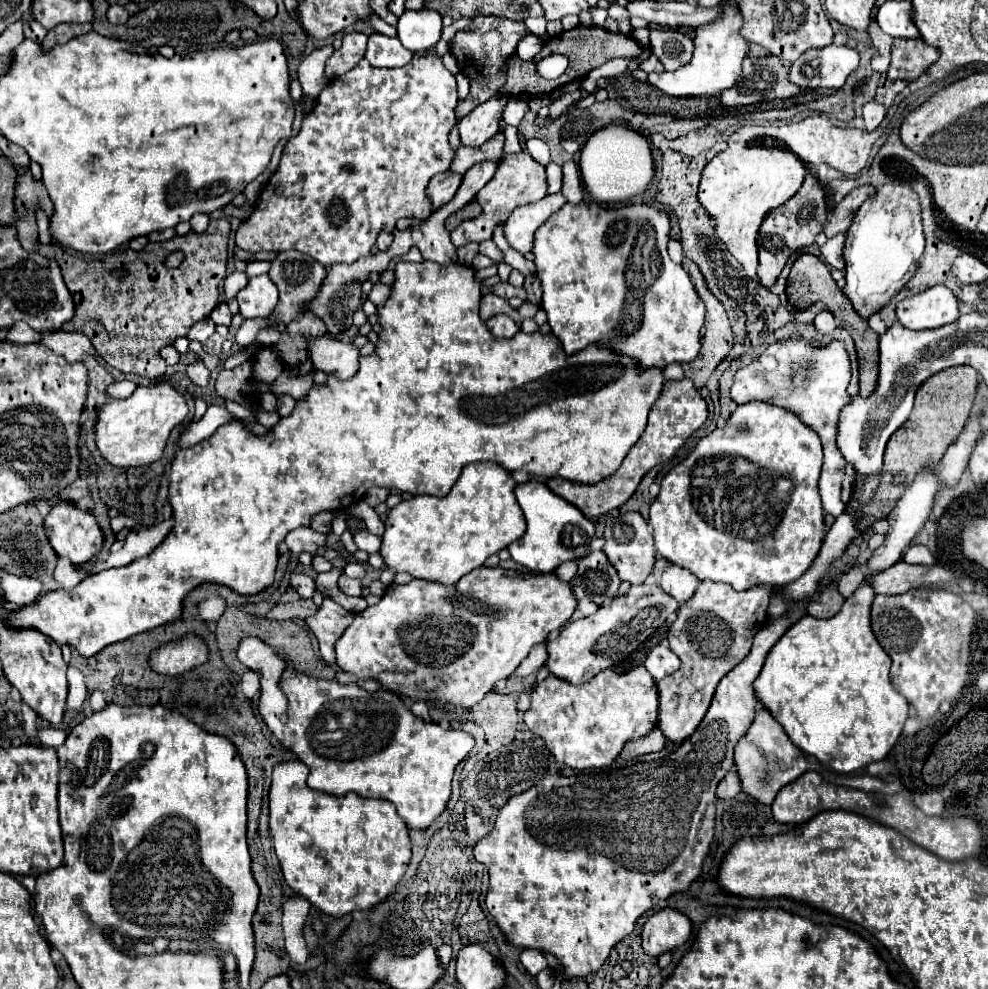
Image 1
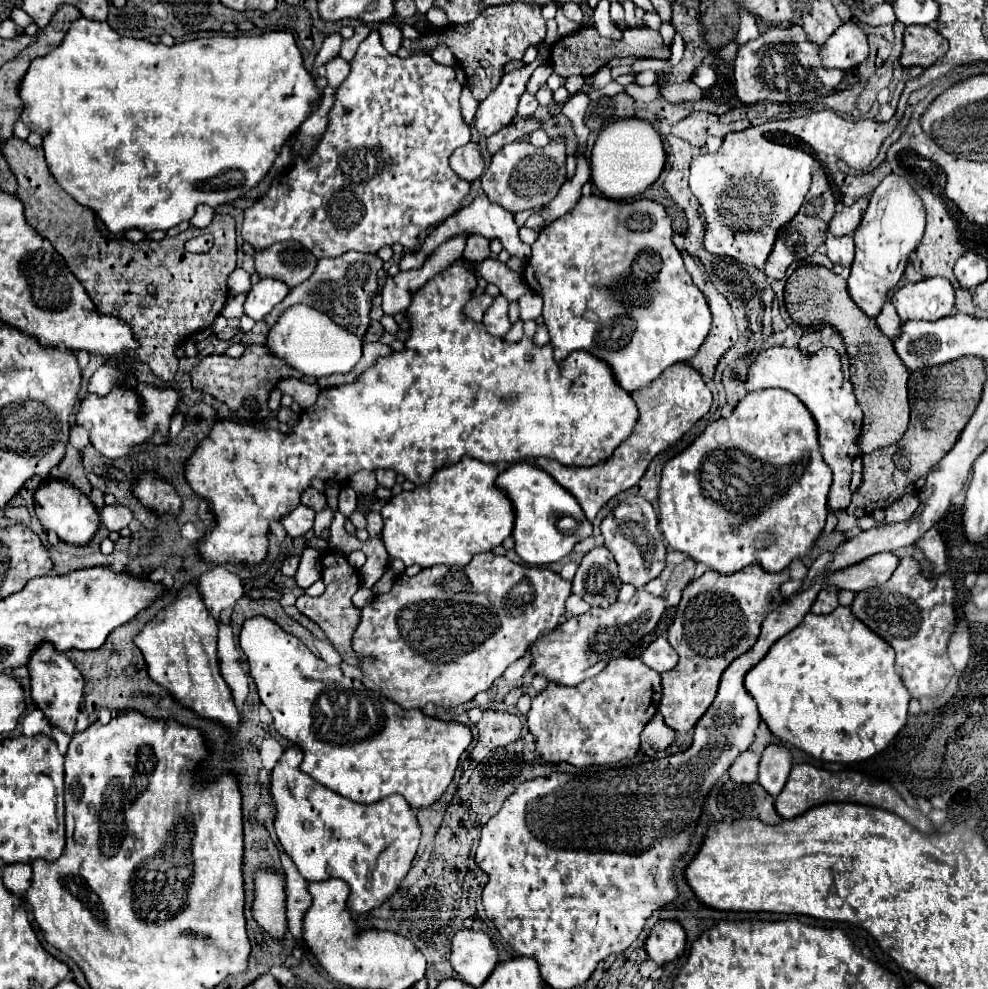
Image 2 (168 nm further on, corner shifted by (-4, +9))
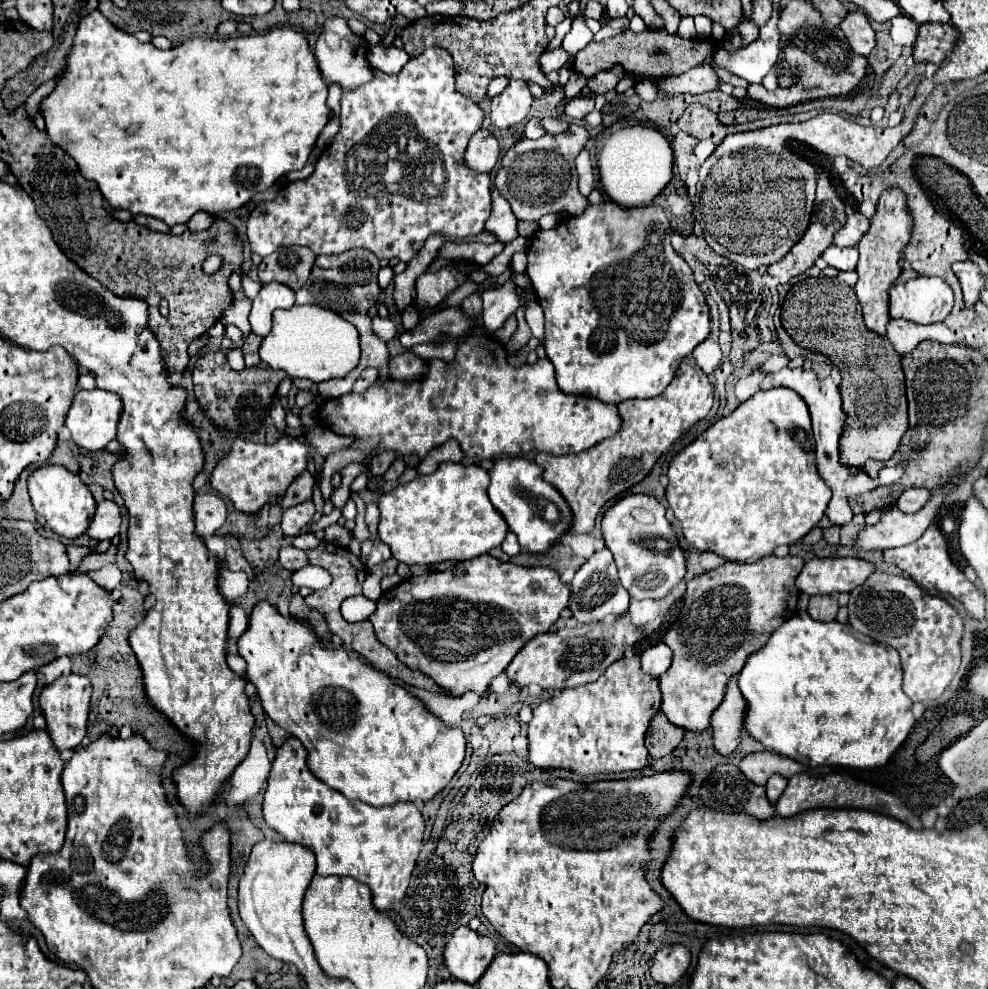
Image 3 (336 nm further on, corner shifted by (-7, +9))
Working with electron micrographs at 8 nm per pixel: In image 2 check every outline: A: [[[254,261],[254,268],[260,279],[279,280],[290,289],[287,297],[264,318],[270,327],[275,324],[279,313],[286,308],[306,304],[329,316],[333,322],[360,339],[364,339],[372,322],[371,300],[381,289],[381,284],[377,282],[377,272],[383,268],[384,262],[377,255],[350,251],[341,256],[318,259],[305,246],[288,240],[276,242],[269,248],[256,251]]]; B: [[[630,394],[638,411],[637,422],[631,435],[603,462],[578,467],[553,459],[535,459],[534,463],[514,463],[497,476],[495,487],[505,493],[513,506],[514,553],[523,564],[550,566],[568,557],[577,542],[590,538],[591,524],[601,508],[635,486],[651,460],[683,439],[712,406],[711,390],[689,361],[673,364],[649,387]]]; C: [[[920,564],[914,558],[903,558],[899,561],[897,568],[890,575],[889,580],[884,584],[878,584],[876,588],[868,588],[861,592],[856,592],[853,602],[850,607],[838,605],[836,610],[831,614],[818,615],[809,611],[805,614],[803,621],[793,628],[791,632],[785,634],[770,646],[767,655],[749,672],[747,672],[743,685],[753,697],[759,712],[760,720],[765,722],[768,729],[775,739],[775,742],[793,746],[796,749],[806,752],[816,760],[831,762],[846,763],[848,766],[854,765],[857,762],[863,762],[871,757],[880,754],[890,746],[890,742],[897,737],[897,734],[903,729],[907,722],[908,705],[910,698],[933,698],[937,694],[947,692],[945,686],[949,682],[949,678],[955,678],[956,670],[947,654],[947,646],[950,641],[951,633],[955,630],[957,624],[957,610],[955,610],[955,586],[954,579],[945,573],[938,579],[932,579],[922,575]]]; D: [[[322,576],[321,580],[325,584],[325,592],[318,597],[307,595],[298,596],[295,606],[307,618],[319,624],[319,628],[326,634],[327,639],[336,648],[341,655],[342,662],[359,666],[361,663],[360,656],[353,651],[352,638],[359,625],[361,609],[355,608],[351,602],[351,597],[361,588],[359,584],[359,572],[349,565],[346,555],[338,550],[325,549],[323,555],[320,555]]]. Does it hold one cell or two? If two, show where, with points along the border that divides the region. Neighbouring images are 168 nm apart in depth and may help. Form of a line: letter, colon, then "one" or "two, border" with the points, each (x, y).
A: two, border (318, 259), (314, 270), (301, 283), (290, 289)
B: two, border (533, 464), (544, 470), (564, 487), (574, 497), (584, 516), (591, 522)
C: two, border (850, 607), (849, 610), (894, 651), (894, 670), (909, 695)
D: one

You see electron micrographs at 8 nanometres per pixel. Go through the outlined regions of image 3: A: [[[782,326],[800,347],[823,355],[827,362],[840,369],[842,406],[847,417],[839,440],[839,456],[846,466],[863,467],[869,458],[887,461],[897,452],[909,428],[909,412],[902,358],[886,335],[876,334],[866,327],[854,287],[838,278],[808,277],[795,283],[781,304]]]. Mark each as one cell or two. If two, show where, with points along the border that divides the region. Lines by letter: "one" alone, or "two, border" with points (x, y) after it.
A: one

